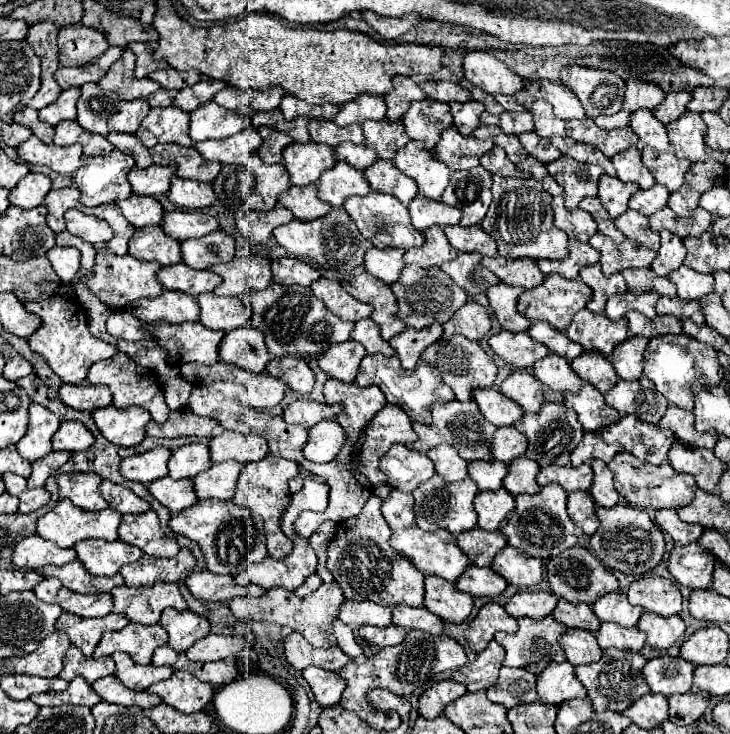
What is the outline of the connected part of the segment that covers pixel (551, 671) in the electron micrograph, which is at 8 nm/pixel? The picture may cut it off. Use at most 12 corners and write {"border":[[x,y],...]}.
{"border":[[569,662],[549,664],[537,676],[543,704],[587,696]]}

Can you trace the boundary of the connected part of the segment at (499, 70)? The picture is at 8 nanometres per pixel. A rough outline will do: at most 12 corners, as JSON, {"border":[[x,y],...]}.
{"border":[[487,52],[463,58],[465,78],[489,94],[525,86]]}

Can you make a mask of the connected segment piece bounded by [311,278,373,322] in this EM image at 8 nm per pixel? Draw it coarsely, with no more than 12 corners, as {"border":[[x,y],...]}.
{"border":[[319,278],[313,294],[343,320],[369,318],[371,304],[355,300],[339,282]]}

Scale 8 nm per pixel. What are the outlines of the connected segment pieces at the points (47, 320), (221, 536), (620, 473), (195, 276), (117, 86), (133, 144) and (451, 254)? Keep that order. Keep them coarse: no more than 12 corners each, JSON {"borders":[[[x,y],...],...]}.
{"borders":[[[75,298],[27,302],[41,316],[29,338],[65,384],[117,350],[89,332]],[[199,500],[169,520],[213,574],[241,572],[257,528],[233,500]],[[629,452],[609,462],[629,506],[681,508],[691,474],[647,464]],[[185,262],[163,266],[159,280],[167,290],[191,296],[213,292],[221,278],[193,270]],[[127,48],[99,86],[123,100],[147,98],[161,86],[135,78],[135,54]],[[109,132],[109,142],[135,158],[137,168],[153,164],[135,134]],[[439,226],[423,230],[425,244],[405,252],[405,264],[441,266],[459,252]]]}

